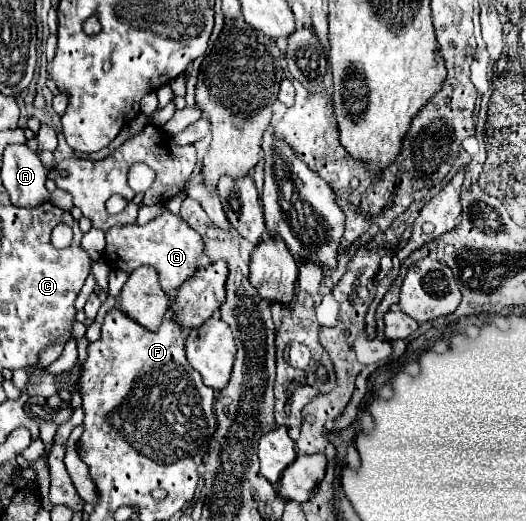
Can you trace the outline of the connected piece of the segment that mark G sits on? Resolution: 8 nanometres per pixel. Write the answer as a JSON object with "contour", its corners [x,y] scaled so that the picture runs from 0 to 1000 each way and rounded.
{"contour":[[[323,405],[304,409],[281,432],[243,432],[243,440],[209,440],[202,447],[202,501],[217,509],[213,516],[255,520],[266,509],[289,509],[300,520],[304,547],[316,562],[335,559],[373,516],[376,497],[388,486],[388,466],[380,451],[361,440],[346,417],[327,413]]]}

